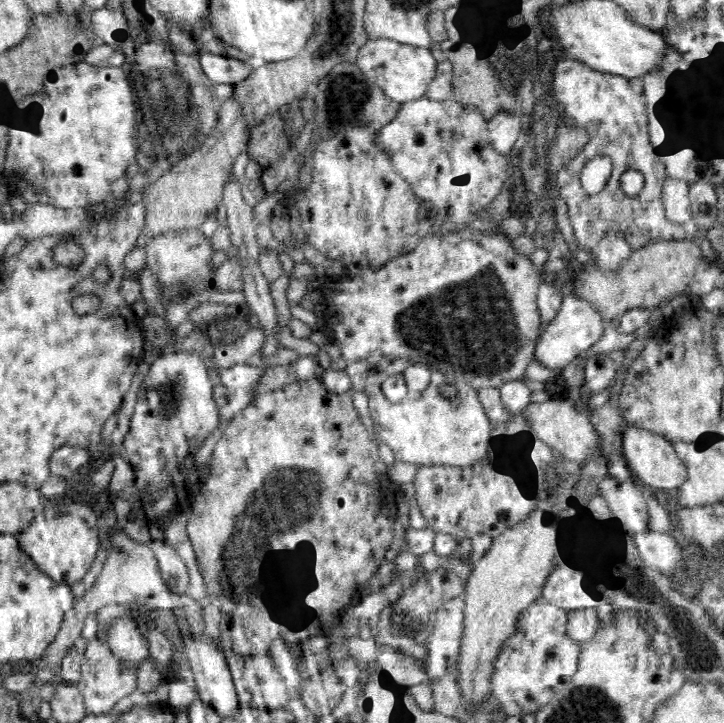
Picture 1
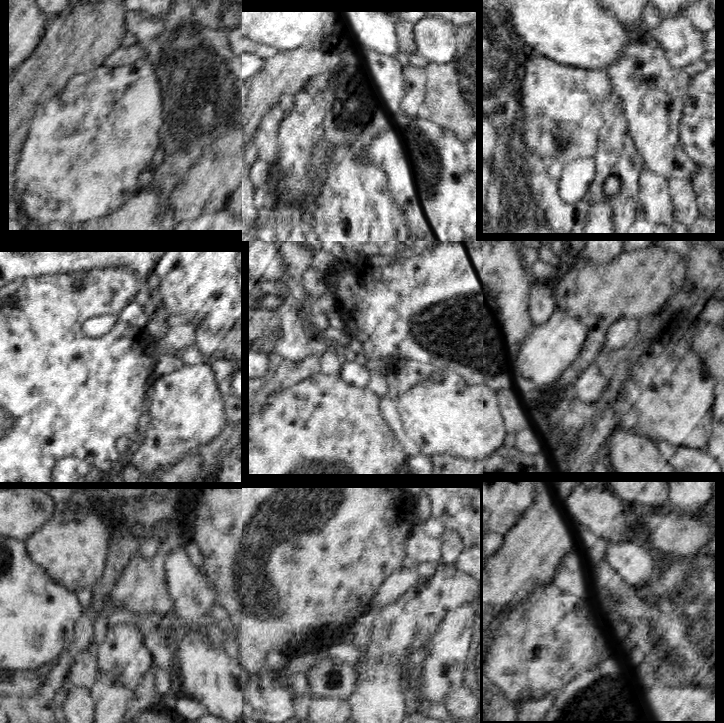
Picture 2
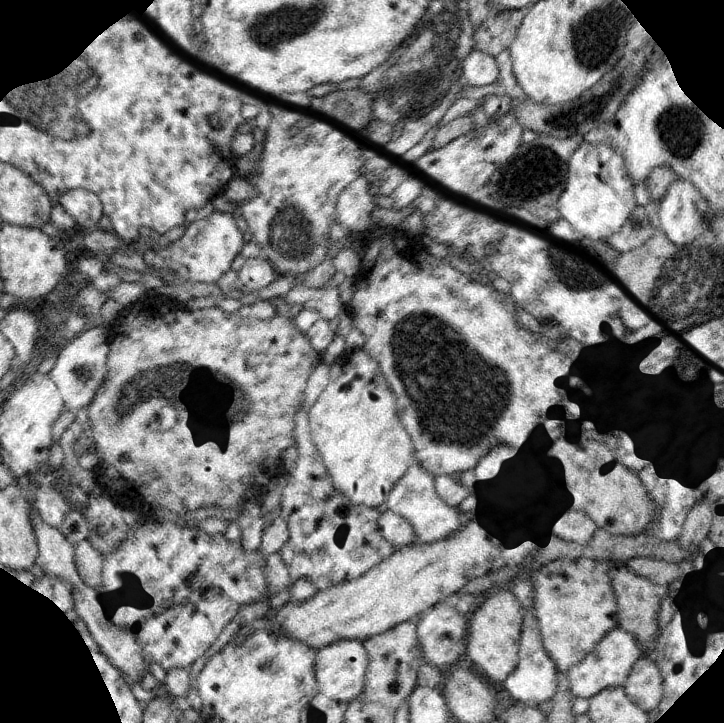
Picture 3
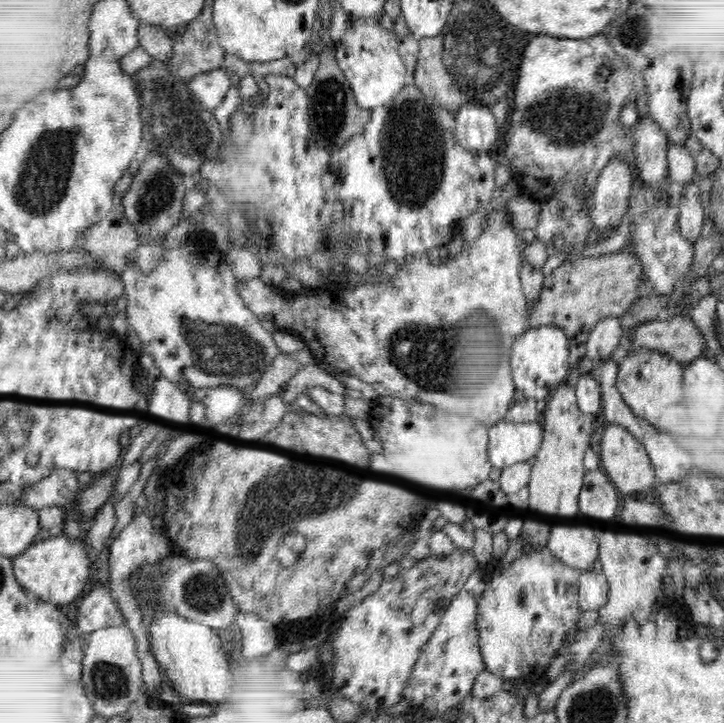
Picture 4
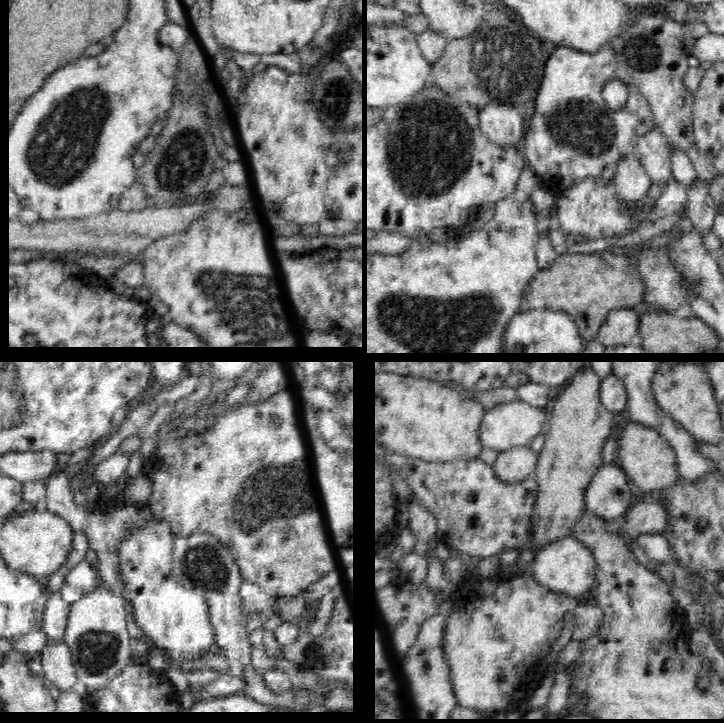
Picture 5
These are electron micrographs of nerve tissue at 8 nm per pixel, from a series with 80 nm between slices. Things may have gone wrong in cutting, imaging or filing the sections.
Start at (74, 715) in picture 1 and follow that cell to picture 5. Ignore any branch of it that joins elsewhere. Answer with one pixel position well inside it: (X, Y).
(57, 665)

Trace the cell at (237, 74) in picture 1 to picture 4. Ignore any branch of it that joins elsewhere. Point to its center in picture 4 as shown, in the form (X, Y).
(212, 87)

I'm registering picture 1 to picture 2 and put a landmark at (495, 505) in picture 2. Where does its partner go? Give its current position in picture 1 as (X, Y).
(485, 509)

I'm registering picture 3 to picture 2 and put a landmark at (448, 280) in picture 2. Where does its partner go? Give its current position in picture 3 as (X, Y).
(471, 316)

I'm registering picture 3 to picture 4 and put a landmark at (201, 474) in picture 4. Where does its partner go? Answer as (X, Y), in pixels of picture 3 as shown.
(165, 315)

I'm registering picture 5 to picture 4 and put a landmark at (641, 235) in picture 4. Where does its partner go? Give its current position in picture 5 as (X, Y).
(658, 236)

